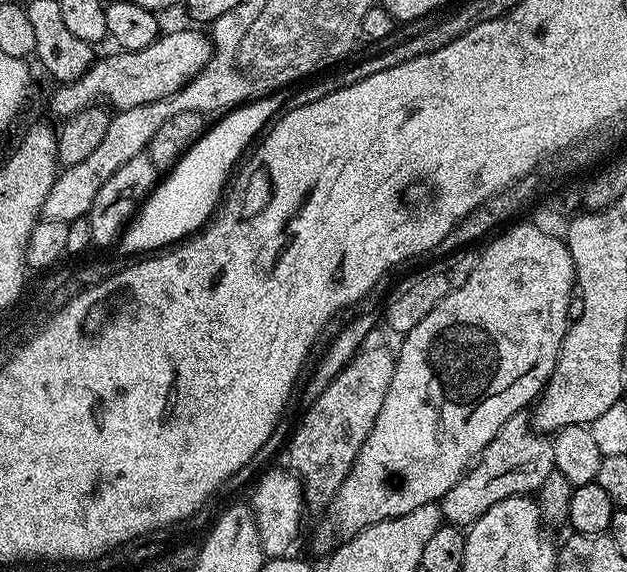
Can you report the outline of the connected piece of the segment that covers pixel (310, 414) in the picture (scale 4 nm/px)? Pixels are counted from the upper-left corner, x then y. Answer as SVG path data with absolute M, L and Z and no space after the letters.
M371 345L360 349L316 401L304 409L304 418L302 413L286 445L287 468L299 477L305 502L319 511L327 510L338 487L342 487L362 443L366 443L374 427L374 419L378 419L378 411L382 411L382 399L390 391L390 379L394 379L393 350Z

